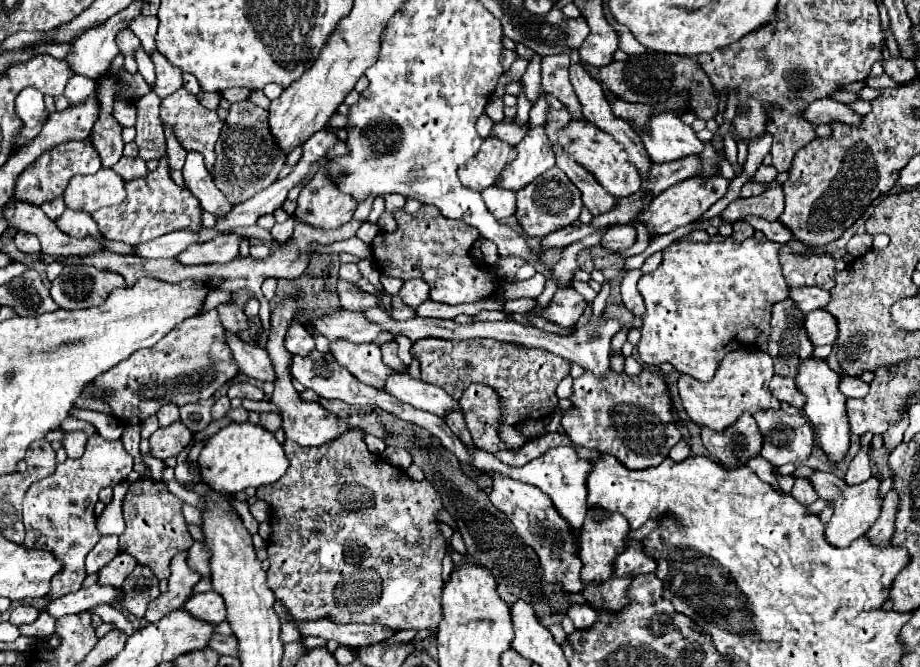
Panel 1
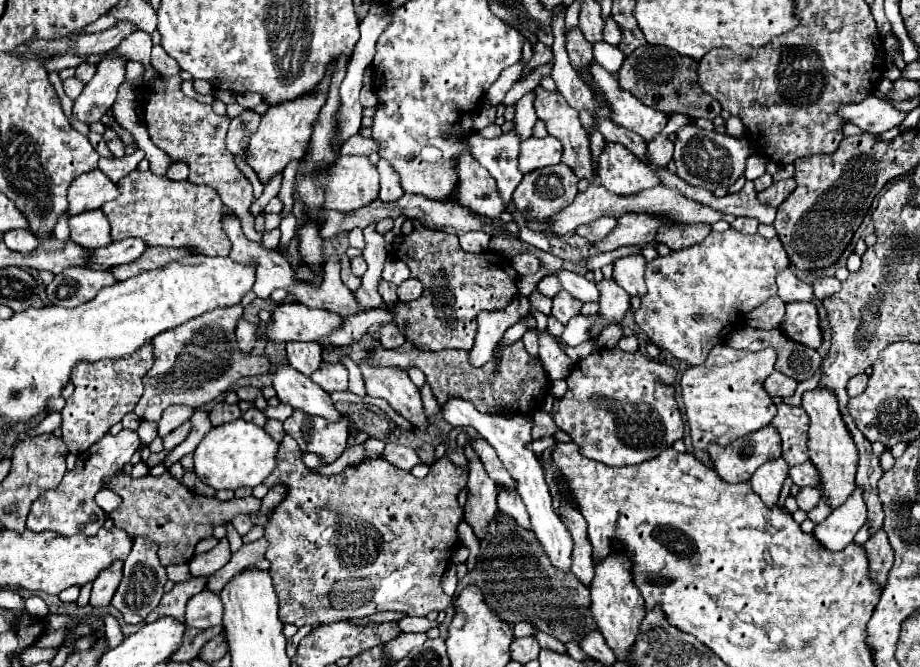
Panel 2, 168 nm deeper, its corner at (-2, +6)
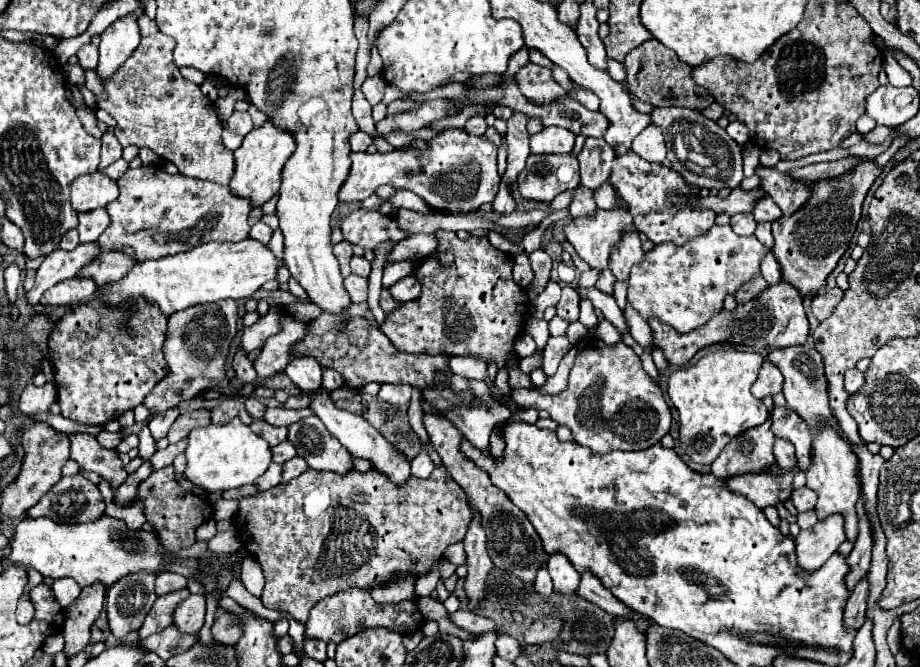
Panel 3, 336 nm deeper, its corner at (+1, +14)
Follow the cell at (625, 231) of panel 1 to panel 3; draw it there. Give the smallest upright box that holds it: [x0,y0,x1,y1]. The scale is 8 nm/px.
[568,186,596,218]

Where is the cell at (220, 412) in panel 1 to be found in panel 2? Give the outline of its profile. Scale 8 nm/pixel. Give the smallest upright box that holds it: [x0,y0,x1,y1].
[209,402,241,426]

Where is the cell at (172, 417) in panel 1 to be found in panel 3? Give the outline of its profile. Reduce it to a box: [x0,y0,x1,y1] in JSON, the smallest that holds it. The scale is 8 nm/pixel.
[148,408,180,440]

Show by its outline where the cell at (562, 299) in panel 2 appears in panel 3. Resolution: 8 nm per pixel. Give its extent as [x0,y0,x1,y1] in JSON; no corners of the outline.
[556,286,580,322]

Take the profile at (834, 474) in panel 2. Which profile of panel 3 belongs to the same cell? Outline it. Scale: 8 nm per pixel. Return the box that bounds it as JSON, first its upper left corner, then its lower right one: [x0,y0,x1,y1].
[806,426,860,540]

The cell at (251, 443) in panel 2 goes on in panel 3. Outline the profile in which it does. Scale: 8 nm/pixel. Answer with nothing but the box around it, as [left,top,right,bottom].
[184,418,272,492]

